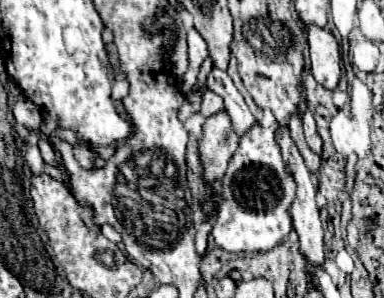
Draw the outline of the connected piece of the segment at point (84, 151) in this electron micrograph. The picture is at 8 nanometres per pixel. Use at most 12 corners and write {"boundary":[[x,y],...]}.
{"boundary":[[75,147],[77,161],[85,167],[93,167],[97,157],[87,147]]}

